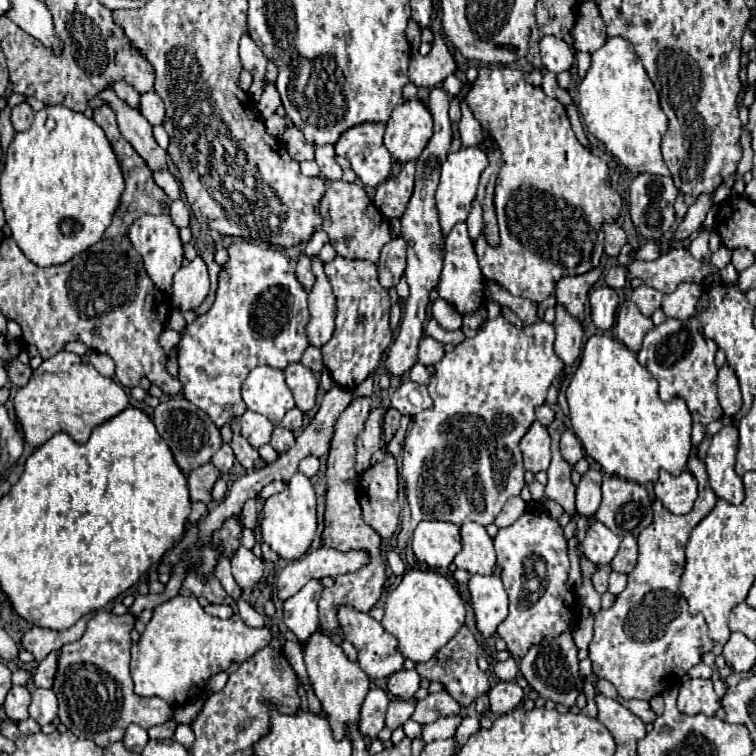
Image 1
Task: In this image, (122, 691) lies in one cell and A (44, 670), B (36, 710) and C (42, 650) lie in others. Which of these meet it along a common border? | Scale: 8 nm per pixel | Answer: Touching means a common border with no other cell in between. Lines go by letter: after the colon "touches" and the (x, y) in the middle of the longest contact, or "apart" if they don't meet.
A: touches (55, 670)
B: touches (56, 700)
C: touches (80, 637)

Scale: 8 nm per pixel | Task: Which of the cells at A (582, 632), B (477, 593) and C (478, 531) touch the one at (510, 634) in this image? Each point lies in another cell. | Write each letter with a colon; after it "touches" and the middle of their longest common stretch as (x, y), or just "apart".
A: touches (576, 625)
B: touches (507, 599)
C: touches (494, 551)

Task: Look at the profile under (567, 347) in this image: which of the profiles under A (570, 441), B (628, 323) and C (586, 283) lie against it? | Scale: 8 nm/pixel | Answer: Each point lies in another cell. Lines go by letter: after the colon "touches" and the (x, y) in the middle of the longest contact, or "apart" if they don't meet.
A: apart
B: apart
C: touches (568, 311)

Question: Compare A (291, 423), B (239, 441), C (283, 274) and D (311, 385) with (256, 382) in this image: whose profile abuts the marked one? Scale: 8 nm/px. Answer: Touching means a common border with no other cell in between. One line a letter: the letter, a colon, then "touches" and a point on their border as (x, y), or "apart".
A: touches (285, 413)
B: apart
C: touches (247, 376)
D: touches (288, 387)

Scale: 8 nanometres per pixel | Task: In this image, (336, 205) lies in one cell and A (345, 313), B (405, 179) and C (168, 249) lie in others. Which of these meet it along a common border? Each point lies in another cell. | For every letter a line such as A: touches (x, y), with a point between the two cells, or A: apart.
A: touches (356, 258)
B: touches (380, 211)
C: apart

